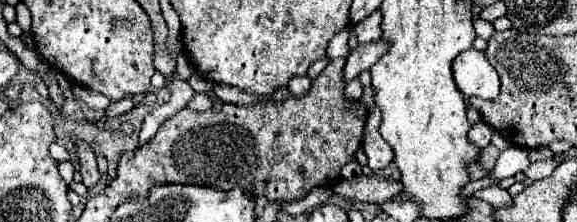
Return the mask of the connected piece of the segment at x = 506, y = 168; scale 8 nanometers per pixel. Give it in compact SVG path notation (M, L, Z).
M509 146L507 150L503 150L497 158L495 170L493 170L493 178L495 180L503 180L509 176L515 176L517 172L525 172L529 168L531 160L529 160L529 150L521 148L521 146Z

